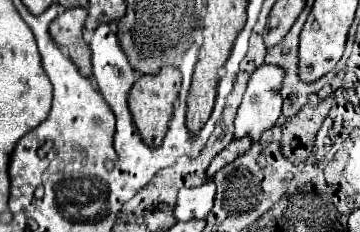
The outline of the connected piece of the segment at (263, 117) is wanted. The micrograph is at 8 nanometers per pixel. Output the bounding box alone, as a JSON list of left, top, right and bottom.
[234,63,286,141]

